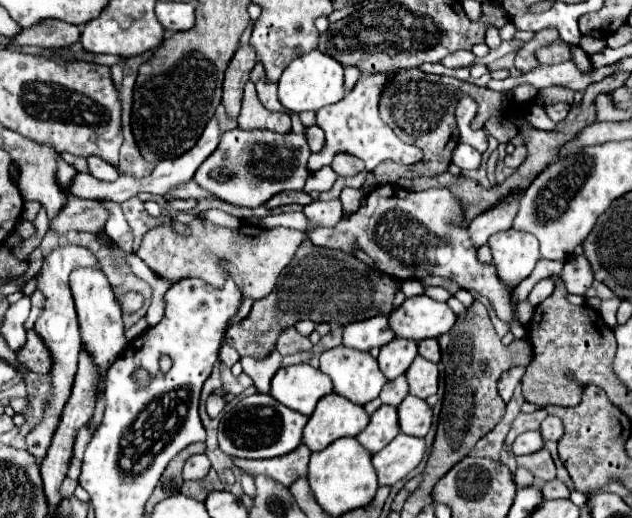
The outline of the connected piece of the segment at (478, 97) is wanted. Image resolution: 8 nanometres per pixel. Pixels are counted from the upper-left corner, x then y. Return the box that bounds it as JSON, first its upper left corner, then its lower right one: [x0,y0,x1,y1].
[373,67,507,185]

